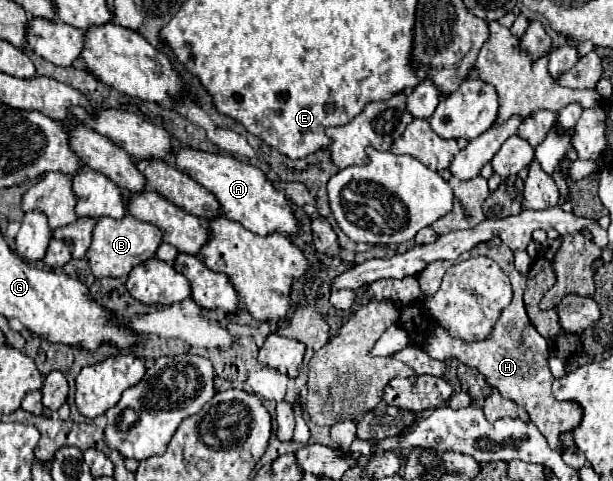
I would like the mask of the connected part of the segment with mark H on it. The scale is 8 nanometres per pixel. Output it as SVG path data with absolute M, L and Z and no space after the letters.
M480 243L478 247L474 247L472 251L462 254L457 261L438 260L430 263L420 275L420 287L424 295L432 295L438 291L445 272L455 263L476 257L476 255L486 255L490 259L494 259L500 269L510 277L512 289L514 289L514 297L512 303L506 307L506 311L502 313L502 317L498 319L498 323L494 325L494 331L490 335L488 341L478 341L474 345L466 345L464 341L458 341L454 337L450 337L442 327L432 325L430 327L430 335L426 339L426 351L430 353L430 357L438 359L438 361L446 361L446 359L458 359L460 363L478 369L490 387L496 387L500 391L500 395L504 399L514 401L516 405L524 407L526 413L530 415L530 421L538 427L538 431L544 435L544 439L548 441L550 449L562 453L562 435L576 429L582 421L582 409L576 401L558 401L552 395L552 373L548 369L548 343L546 339L534 329L534 325L530 323L524 303L522 303L522 293L526 289L526 277L522 273L518 273L514 269L514 253L510 251L508 245L500 243L498 247L488 247L486 243Z

